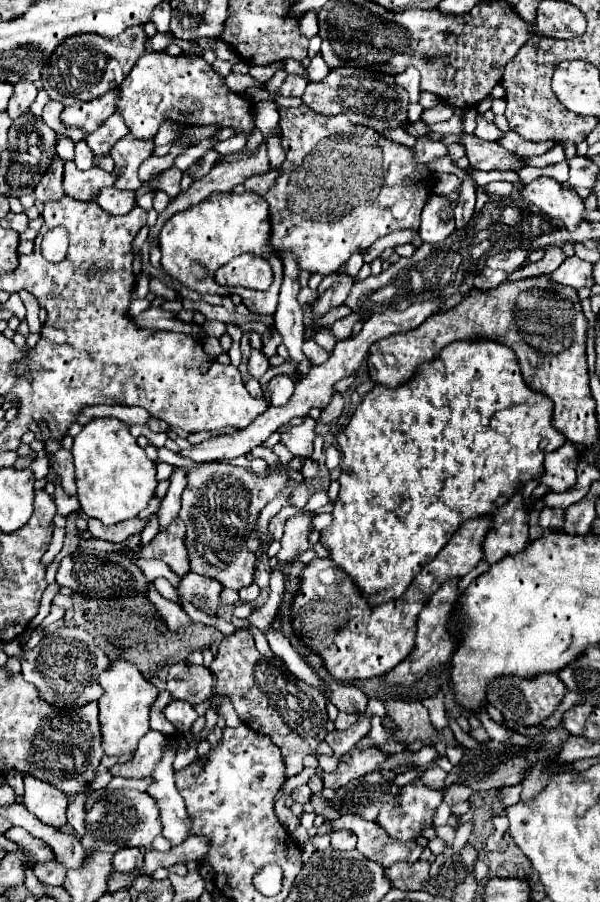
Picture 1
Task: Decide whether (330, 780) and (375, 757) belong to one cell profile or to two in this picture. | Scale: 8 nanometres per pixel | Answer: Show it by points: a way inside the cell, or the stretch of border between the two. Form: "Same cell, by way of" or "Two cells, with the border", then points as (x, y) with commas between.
Same cell, by way of (352, 769)

